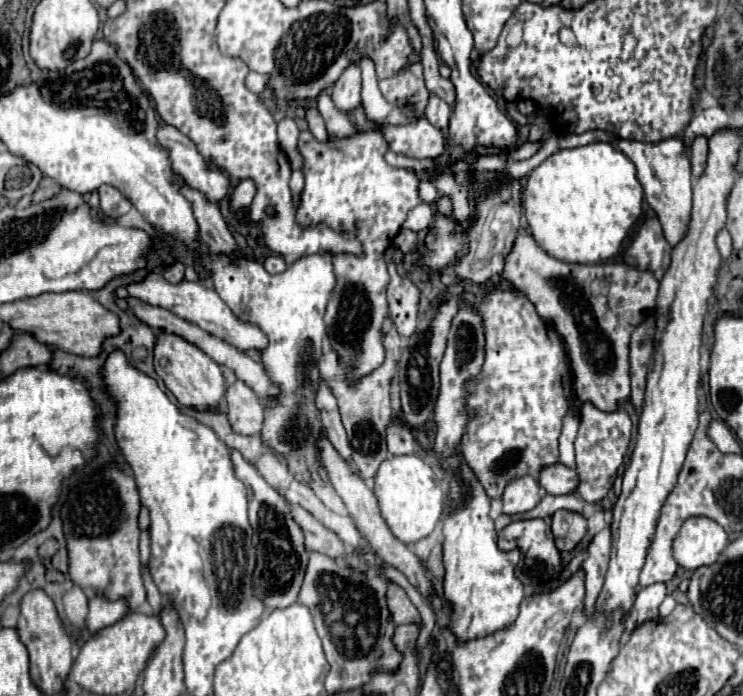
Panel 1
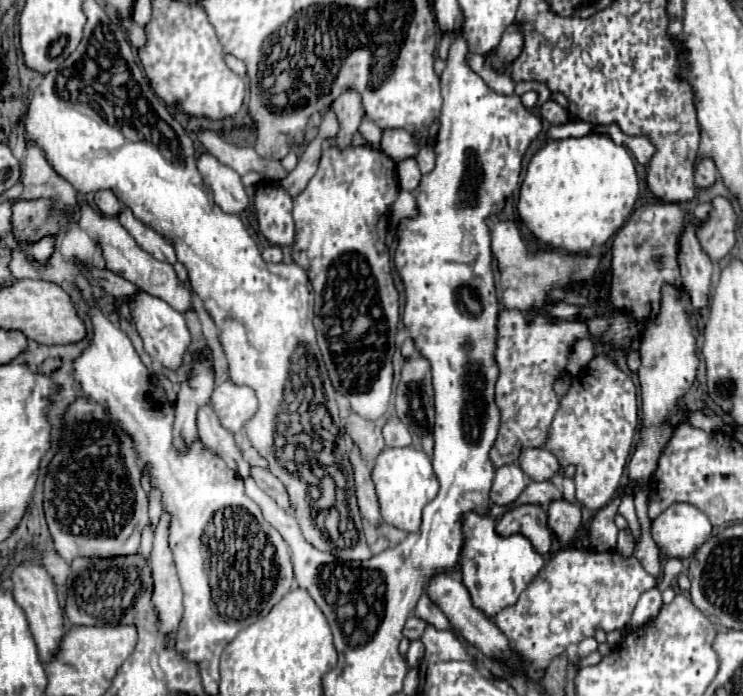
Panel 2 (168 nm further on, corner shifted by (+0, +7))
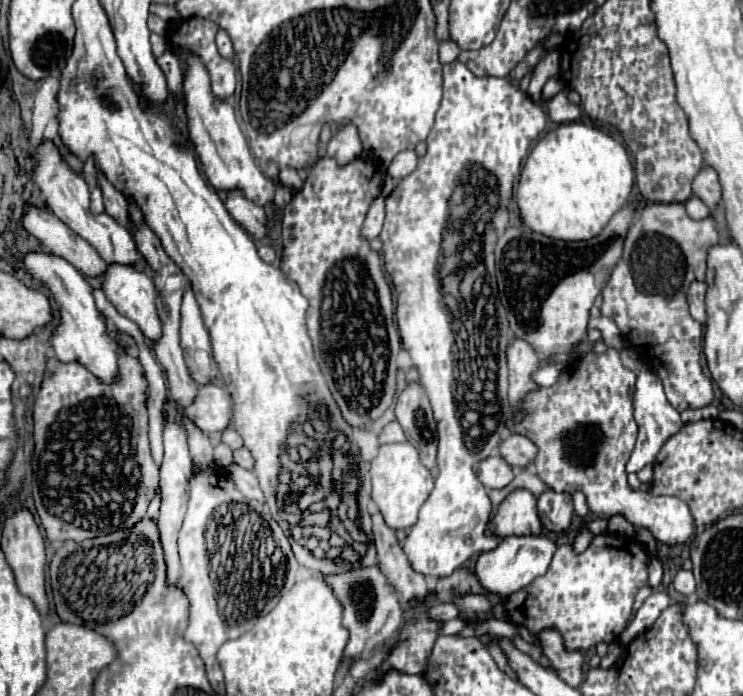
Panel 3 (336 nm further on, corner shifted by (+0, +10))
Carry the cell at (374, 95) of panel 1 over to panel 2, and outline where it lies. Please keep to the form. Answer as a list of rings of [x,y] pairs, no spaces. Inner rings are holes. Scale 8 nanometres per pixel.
[[[364,117],[364,121],[360,123],[360,133],[370,141],[372,147],[378,147],[378,145],[380,145],[380,135],[382,135],[382,131],[380,131],[370,119]]]

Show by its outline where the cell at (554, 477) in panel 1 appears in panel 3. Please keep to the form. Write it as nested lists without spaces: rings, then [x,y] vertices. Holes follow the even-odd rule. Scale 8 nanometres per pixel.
[[[510,434],[506,440],[500,442],[498,450],[500,450],[500,456],[510,466],[520,466],[520,468],[526,468],[534,460],[534,454],[538,452],[534,442],[530,442],[526,436],[520,436],[520,434]]]

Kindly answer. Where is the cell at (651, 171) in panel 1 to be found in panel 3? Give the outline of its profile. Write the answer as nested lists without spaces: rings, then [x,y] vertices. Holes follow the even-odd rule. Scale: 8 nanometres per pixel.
[[[692,282],[688,290],[688,306],[690,314],[696,322],[704,324],[706,322],[706,308],[704,308],[704,294],[706,294],[706,284],[704,282]]]

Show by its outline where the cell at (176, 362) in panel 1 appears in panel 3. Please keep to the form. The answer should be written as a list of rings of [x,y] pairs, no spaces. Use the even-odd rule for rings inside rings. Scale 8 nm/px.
[[[108,264],[108,268],[104,270],[102,278],[102,290],[108,298],[108,302],[118,310],[118,314],[134,320],[142,334],[150,340],[158,340],[160,332],[162,332],[162,324],[156,312],[156,298],[154,298],[154,282],[152,278],[138,270],[134,264]]]

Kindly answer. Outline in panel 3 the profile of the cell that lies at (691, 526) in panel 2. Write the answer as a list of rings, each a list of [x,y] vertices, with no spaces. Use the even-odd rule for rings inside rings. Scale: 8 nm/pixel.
[[[608,348],[602,354],[590,352],[570,362],[560,372],[560,378],[554,386],[536,388],[528,392],[520,406],[520,410],[524,412],[524,418],[516,422],[514,416],[510,416],[506,420],[506,426],[510,432],[524,434],[536,444],[538,454],[534,458],[534,466],[536,466],[538,478],[546,486],[550,486],[556,492],[568,492],[568,494],[582,490],[586,494],[590,512],[596,514],[598,518],[612,518],[620,514],[636,528],[648,528],[658,542],[682,544],[694,532],[694,520],[690,518],[690,508],[686,506],[686,502],[682,502],[676,496],[652,496],[650,492],[632,490],[626,480],[626,462],[632,454],[632,448],[636,444],[636,434],[638,434],[638,426],[632,414],[634,384],[636,384],[636,374],[622,366],[618,350]]]

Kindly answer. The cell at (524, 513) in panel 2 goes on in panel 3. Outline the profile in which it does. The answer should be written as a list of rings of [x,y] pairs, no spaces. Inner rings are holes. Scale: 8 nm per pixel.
[[[528,490],[510,492],[492,518],[492,532],[502,538],[540,534],[542,524],[536,512],[536,498]]]

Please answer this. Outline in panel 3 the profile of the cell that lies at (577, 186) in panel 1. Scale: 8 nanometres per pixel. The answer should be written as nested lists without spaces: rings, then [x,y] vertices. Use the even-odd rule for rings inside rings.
[[[570,122],[550,130],[532,148],[520,174],[516,202],[522,220],[530,230],[558,240],[586,240],[594,238],[594,234],[600,234],[602,226],[606,226],[606,222],[628,202],[632,184],[634,184],[634,170],[626,154],[626,148],[596,126]]]

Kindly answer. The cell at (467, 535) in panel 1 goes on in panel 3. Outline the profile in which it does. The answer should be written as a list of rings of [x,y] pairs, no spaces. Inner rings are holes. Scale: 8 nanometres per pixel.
[[[542,534],[540,536],[510,536],[510,538],[504,538],[496,546],[496,550],[480,554],[476,562],[476,576],[488,592],[506,598],[522,590],[524,586],[528,586],[534,578],[546,574],[554,552],[556,552],[556,542],[550,540],[548,536],[542,536]]]

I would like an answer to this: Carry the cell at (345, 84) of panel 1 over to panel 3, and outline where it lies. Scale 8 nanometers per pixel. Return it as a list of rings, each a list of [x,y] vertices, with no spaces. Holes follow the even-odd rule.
[[[340,126],[332,140],[328,142],[328,156],[338,162],[338,166],[346,166],[362,156],[362,144],[358,142],[358,132],[354,126]]]

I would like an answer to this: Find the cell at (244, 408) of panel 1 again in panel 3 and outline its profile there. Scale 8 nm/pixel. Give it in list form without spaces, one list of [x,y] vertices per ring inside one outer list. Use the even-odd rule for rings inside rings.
[[[204,384],[198,388],[194,402],[184,408],[184,416],[204,434],[222,432],[228,428],[232,416],[230,394],[224,392],[218,384]]]

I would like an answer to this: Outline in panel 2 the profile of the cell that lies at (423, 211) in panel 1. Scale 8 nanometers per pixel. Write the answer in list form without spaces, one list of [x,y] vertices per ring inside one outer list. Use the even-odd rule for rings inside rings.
[[[400,191],[398,201],[392,205],[392,211],[390,211],[390,223],[396,227],[402,219],[412,219],[416,215],[418,215],[416,197],[410,191]]]

